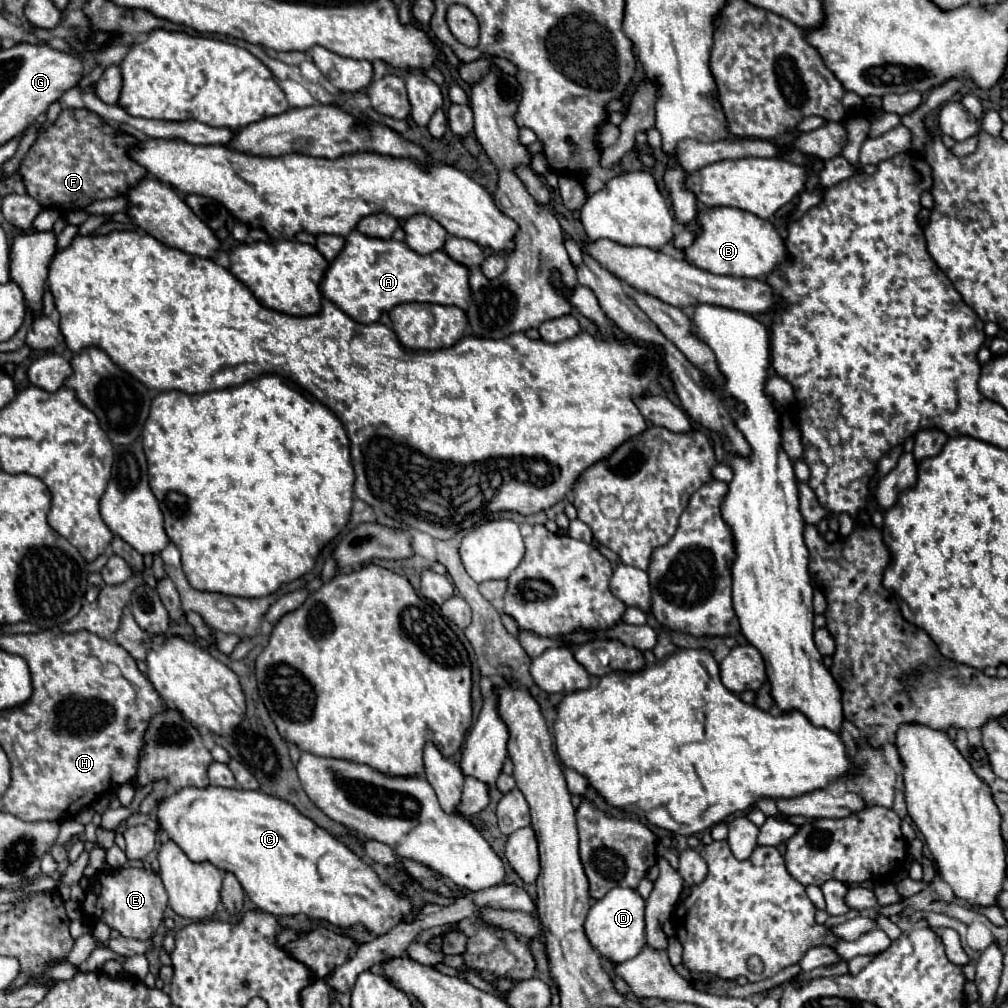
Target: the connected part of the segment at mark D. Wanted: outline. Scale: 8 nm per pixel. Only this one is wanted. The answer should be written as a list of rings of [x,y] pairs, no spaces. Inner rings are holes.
[[[612,888],[604,898],[594,902],[584,922],[584,930],[590,944],[604,958],[618,958],[618,962],[634,958],[634,954],[638,954],[638,950],[642,950],[642,946],[646,944],[644,898],[634,888]]]

